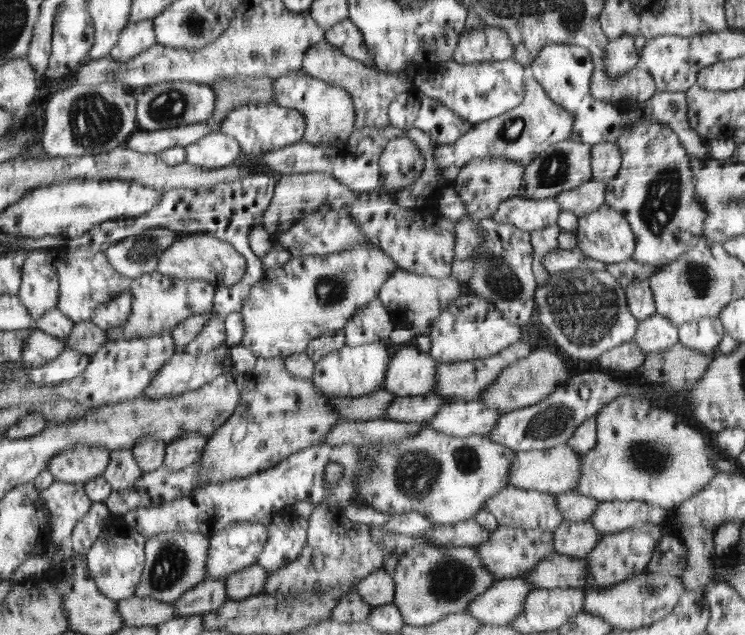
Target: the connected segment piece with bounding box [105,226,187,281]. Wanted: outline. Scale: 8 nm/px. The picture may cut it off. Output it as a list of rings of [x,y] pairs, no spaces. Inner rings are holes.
[[[150,228],[142,234],[127,236],[105,250],[111,264],[126,280],[142,277],[158,269],[159,258],[176,239],[187,236],[168,228]]]

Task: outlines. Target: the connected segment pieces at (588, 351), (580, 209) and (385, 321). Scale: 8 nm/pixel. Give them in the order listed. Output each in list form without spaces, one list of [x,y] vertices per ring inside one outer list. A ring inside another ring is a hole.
[[[576,268],[551,273],[546,285],[535,289],[535,307],[540,312],[540,324],[569,356],[592,360],[608,349],[634,341],[639,320],[627,306],[626,290],[608,271]]]
[[[590,180],[578,188],[556,195],[562,212],[573,212],[577,217],[590,214],[605,204],[606,183]]]
[[[376,299],[356,311],[355,316],[348,320],[342,330],[346,345],[360,346],[372,343],[386,344],[396,326],[390,312]]]

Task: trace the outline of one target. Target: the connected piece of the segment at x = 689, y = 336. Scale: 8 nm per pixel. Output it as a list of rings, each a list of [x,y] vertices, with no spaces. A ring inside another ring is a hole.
[[[702,317],[679,327],[678,344],[704,354],[718,354],[718,346],[726,333],[719,317]]]

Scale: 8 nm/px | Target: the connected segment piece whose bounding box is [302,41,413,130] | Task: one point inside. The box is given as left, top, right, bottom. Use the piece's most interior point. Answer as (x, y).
(372, 91)

